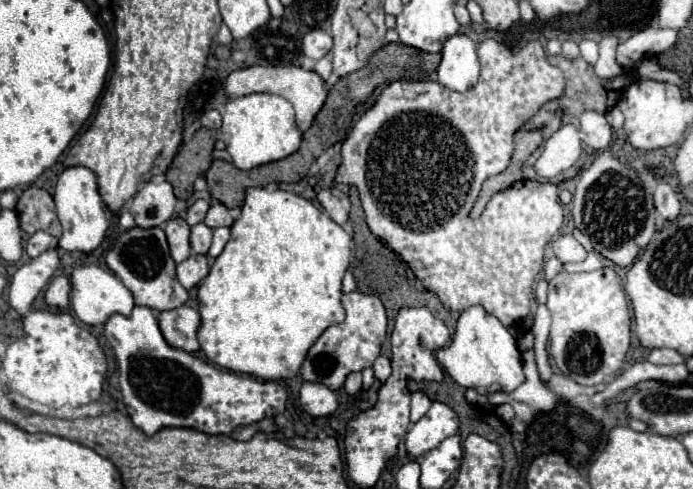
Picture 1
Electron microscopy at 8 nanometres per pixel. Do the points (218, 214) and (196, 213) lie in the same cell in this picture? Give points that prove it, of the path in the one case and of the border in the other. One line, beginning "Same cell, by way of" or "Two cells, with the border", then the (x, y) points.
Two cells, with the border (204, 222), (205, 216), (207, 215), (207, 212), (210, 208), (210, 203)

